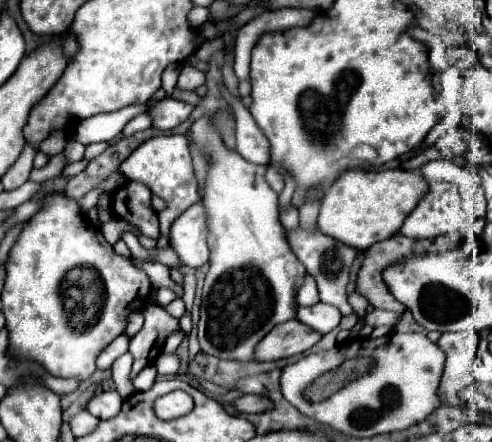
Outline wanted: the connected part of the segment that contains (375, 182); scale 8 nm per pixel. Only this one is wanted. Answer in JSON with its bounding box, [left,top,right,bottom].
[317,167,429,251]

